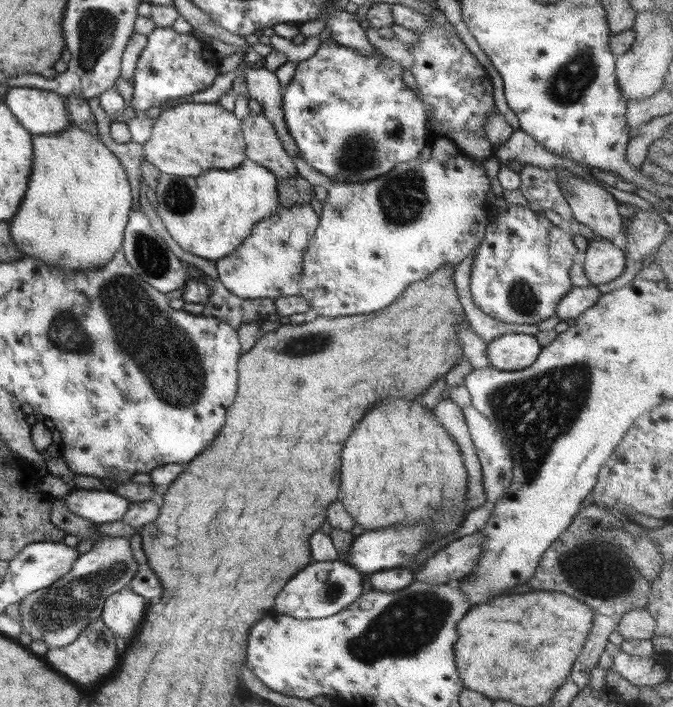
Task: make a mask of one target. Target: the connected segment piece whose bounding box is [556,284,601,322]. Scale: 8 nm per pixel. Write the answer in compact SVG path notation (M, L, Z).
M596 285L586 288L572 288L559 302L556 316L560 321L579 318L586 310L592 309L600 298L601 292Z

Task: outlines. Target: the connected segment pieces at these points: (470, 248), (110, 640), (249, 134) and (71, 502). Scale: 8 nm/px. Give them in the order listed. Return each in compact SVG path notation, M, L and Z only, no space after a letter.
M463 152L447 161L416 156L374 180L348 184L330 181L325 185L328 197L323 202L314 238L302 258L299 295L308 300L318 316L332 319L375 314L391 306L408 286L424 281L444 265L456 266L476 252L490 221L486 196L491 184L483 162Z
M100 618L92 621L84 627L82 634L68 646L64 648L50 648L46 652L46 662L58 670L62 676L66 676L70 682L84 690L94 690L100 682L110 678L116 668L118 668L118 652L115 644L115 634L110 630Z
M250 112L241 120L241 131L246 143L247 158L268 168L278 179L299 176L292 156L282 147L274 125L264 113Z
M75 488L64 496L64 503L68 505L70 513L100 526L120 522L131 502L118 496L114 490Z

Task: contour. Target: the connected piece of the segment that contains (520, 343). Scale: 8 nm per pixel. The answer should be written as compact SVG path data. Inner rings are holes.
M504 334L486 346L490 366L496 370L524 370L536 362L542 345L534 335Z

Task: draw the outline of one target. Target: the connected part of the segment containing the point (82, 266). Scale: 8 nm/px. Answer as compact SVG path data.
M72 124L60 134L32 134L32 174L26 188L26 196L20 210L10 222L10 236L13 246L22 256L42 260L52 269L76 273L92 273L110 263L121 250L128 214L132 210L132 188L126 170L116 154L100 136L94 138L90 132Z

